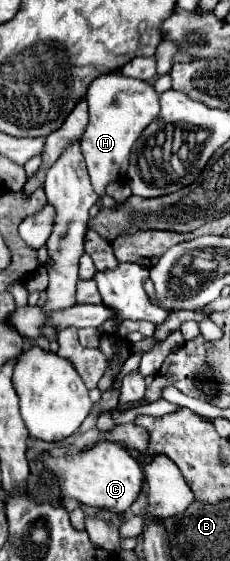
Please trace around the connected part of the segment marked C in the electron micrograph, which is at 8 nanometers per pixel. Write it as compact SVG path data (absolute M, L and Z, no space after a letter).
M102 442L62 458L50 458L48 454L44 454L42 460L44 466L58 476L62 492L66 492L66 498L78 500L84 508L108 510L120 518L124 518L126 510L136 502L146 482L142 464L120 444Z

